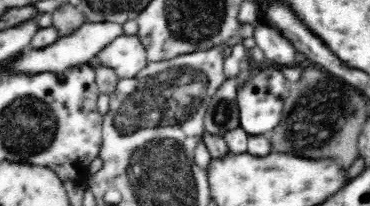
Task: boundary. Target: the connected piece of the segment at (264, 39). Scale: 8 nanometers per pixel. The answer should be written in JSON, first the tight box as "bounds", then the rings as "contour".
{"bounds":[253,22,297,66],"contour":[[[261,22],[254,28],[253,38],[258,56],[265,56],[266,59],[286,66],[294,64],[294,55],[297,50],[293,43],[276,28]]]}

